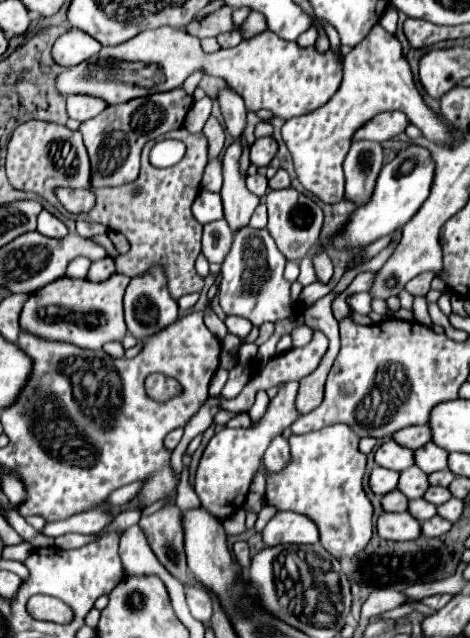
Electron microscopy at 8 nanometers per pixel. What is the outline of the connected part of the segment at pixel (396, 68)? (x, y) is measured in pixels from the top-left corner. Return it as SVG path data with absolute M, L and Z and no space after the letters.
M376 24L372 30L370 30L370 36L366 40L362 40L362 44L354 46L352 52L346 56L344 60L344 80L338 88L338 92L322 106L318 108L316 112L310 112L310 114L304 114L304 116L298 116L298 118L290 118L286 120L286 124L282 126L282 138L292 154L292 160L294 160L294 168L296 168L296 176L300 180L300 184L312 192L316 198L320 198L322 202L326 204L336 204L344 198L344 172L342 172L342 162L348 154L348 148L350 148L350 142L352 142L352 134L364 126L368 120L372 120L378 112L386 112L386 110L400 110L408 116L410 122L414 122L422 134L426 138L437 145L447 147L454 142L449 124L446 124L444 120L440 120L422 100L422 96L418 94L418 88L412 80L412 72L410 72L410 66L406 62L406 58L402 56L402 48L400 48L400 42L388 34L380 24Z

